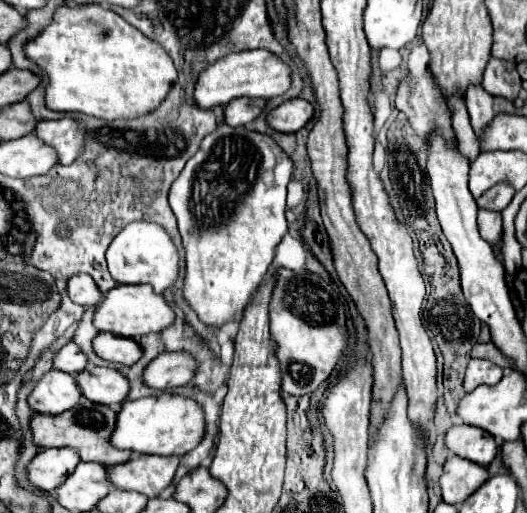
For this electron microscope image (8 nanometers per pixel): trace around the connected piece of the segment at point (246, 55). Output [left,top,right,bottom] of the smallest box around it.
[195,50,291,108]

